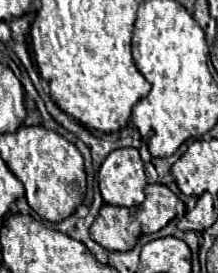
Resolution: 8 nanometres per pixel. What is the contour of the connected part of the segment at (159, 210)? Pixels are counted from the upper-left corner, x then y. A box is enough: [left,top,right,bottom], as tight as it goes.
[91,184,179,252]

